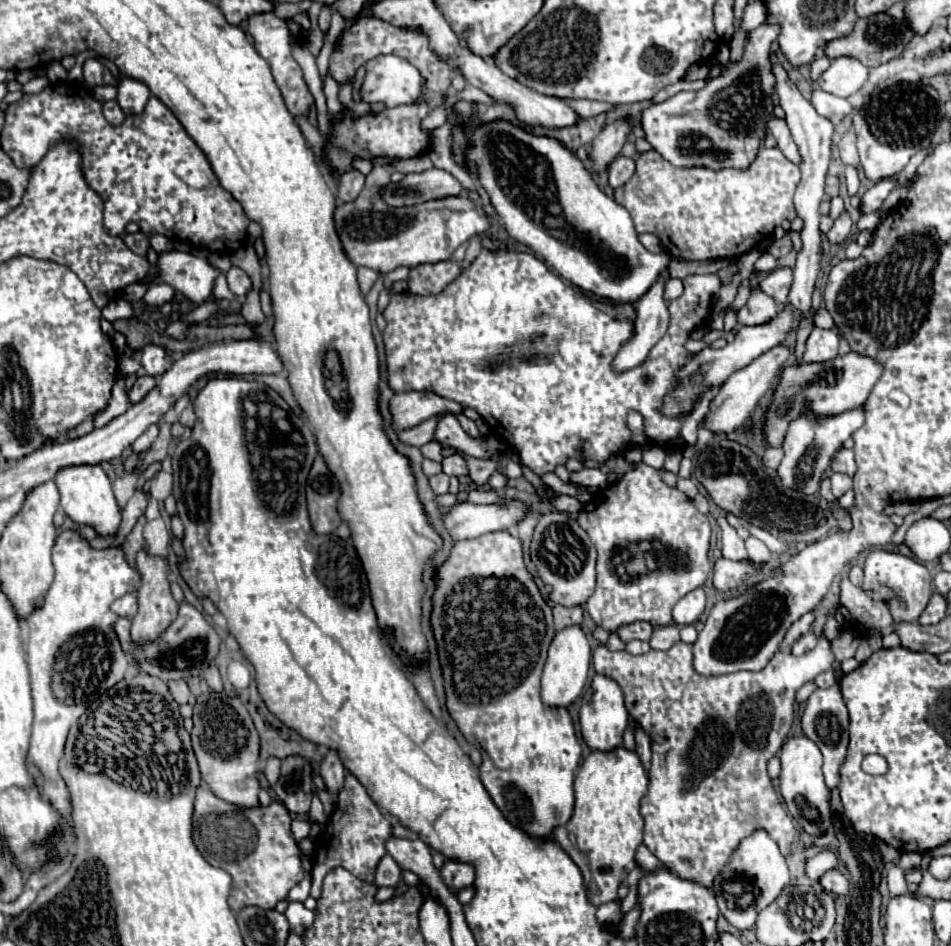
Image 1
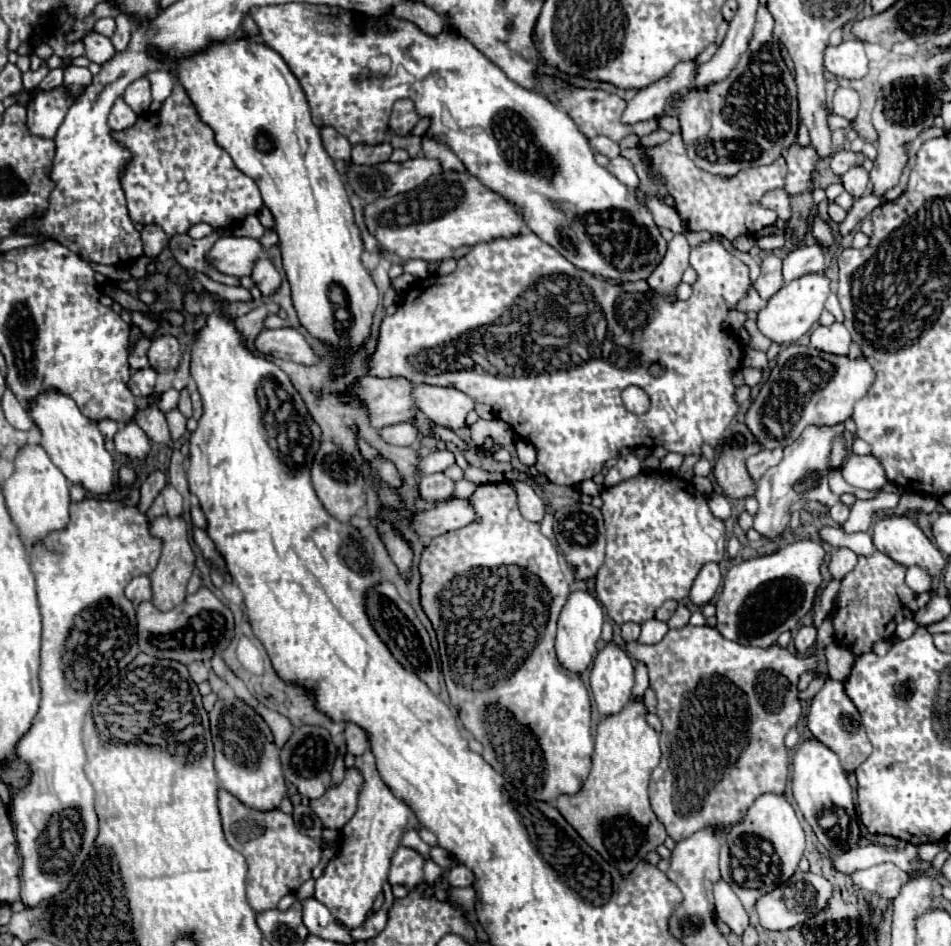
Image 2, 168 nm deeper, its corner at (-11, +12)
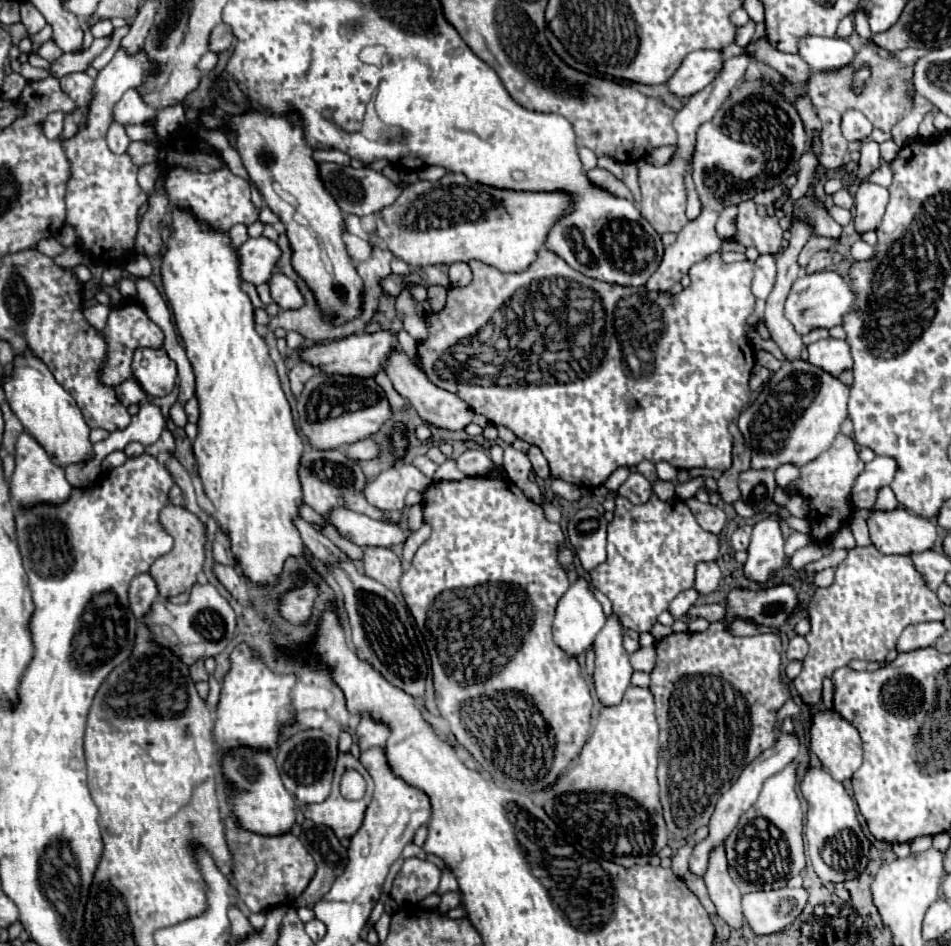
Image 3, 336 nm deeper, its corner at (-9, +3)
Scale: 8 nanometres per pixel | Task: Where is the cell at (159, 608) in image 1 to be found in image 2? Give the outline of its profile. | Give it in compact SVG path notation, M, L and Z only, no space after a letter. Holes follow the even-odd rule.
M155 518L151 522L151 536L161 538L163 540L163 550L161 550L161 558L157 568L151 572L151 588L153 588L153 606L161 608L163 612L169 608L175 608L177 604L181 604L181 600L185 600L187 596L187 580L195 568L195 554L187 542L187 526L183 522L183 518Z

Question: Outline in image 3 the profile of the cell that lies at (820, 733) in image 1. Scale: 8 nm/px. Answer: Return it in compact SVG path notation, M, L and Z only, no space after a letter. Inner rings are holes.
M825 711L825 713L817 713L813 717L811 751L821 759L823 767L831 773L831 777L835 781L851 779L851 775L861 767L861 761L863 761L861 737L859 737L857 729L851 723L847 723L837 711Z

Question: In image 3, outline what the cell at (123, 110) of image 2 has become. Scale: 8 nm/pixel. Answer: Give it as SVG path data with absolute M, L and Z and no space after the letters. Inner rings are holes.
M113 123L113 125L109 127L109 131L107 131L107 145L109 145L109 149L111 149L113 153L117 153L117 155L121 155L121 153L127 151L129 139L127 139L127 135L125 135L125 127L123 127L123 125Z

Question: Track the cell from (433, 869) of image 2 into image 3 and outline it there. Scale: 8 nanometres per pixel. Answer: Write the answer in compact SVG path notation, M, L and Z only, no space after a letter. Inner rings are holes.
M445 867L445 869L443 869L443 877L441 877L441 883L439 883L437 893L443 895L443 893L447 893L447 891L459 891L459 887L457 887L455 875Z

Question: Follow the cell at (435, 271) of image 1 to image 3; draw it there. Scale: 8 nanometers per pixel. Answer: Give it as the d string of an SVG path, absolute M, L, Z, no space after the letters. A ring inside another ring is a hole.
M453 263L451 269L449 269L449 277L451 277L451 283L453 287L463 287L463 285L469 285L471 283L471 267L467 263Z

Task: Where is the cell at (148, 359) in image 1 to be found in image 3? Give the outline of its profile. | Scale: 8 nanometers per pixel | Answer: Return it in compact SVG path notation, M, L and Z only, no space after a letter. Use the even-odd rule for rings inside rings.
M135 349L131 369L133 379L149 397L165 397L175 387L177 365L169 359L165 349Z

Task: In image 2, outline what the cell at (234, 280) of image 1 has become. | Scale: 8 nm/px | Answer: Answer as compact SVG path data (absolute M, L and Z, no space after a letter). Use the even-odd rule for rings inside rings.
M267 258L257 260L257 264L253 266L253 272L251 272L251 278L253 278L255 286L261 290L261 294L265 294L265 296L273 294L277 290L277 286L281 284L279 272Z

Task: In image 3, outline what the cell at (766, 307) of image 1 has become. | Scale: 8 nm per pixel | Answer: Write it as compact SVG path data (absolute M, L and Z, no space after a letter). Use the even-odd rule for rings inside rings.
M765 253L755 259L755 277L753 277L753 295L757 299L767 299L775 285L775 257Z

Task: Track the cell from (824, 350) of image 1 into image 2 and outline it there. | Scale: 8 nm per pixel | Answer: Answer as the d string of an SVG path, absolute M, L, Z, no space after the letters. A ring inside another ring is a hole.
M833 322L831 326L817 324L811 330L811 346L829 354L847 354L851 344L851 334L841 322Z

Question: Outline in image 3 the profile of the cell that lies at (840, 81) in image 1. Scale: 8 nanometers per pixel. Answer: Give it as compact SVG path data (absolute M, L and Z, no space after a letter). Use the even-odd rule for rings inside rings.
M807 35L799 41L799 57L815 71L829 71L853 61L853 47L841 37Z

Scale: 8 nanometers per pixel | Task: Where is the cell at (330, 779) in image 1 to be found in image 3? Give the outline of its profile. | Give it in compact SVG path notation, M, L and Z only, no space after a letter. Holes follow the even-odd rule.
M363 715L361 723L357 727L357 741L361 751L369 749L369 747L377 747L377 745L385 745L389 737L389 729L387 725L383 725L383 721L373 719L371 715Z

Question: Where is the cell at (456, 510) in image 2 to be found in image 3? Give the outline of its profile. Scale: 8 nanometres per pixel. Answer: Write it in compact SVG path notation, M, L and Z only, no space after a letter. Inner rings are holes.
M331 509L331 513L327 513L327 517L323 517L323 519L327 523L331 523L339 531L341 537L345 537L361 547L401 545L411 535L407 529L401 531L397 525L369 519L367 515L355 513L351 509Z

